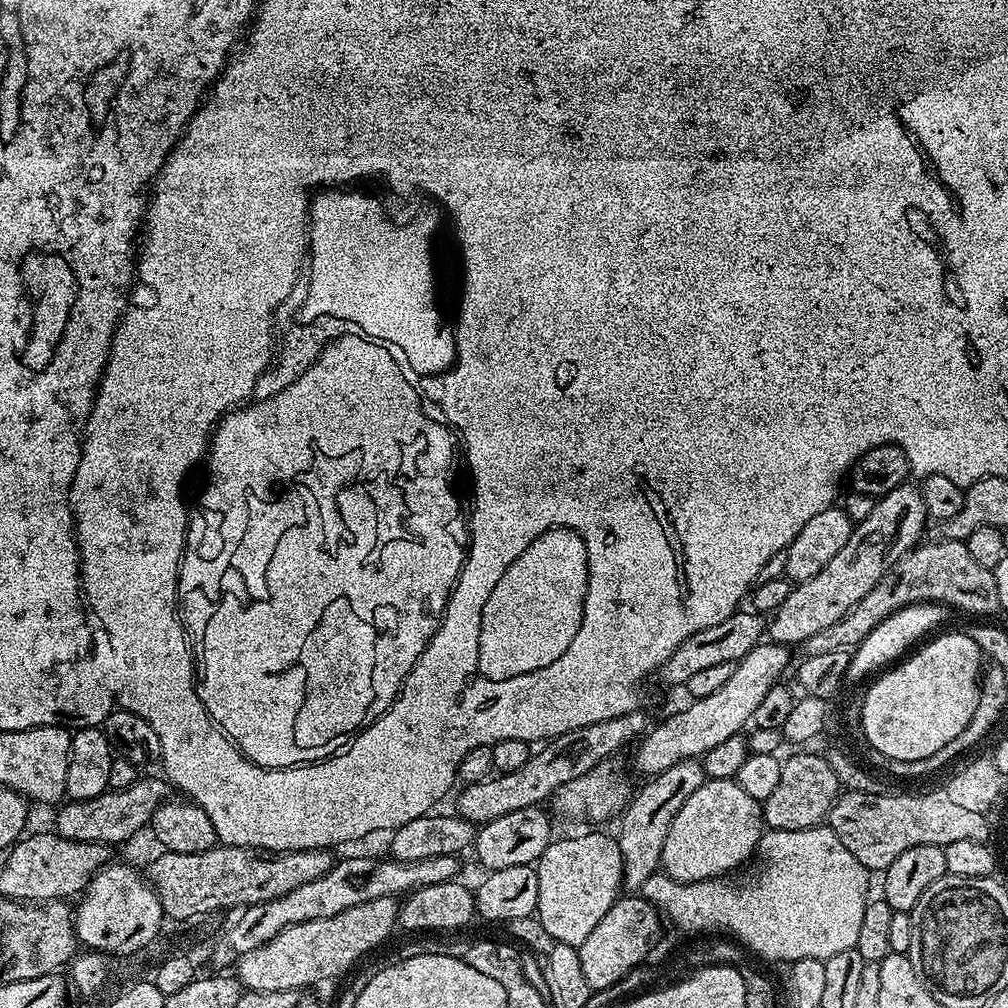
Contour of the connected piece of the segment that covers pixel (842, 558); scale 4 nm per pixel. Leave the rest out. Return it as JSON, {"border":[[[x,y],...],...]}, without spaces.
{"border":[[[899,484],[890,494],[879,497],[870,518],[853,527],[842,550],[834,554],[814,578],[793,587],[790,598],[786,598],[767,621],[766,636],[771,643],[800,646],[820,630],[833,626],[857,606],[903,556],[921,543],[924,523],[929,523],[930,517],[919,487],[910,485]]]}

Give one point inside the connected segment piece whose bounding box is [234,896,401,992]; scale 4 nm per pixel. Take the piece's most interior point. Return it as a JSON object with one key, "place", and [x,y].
{"place":[303,954]}

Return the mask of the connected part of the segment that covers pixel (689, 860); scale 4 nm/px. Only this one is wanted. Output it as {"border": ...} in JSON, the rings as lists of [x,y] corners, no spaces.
{"border":[[[705,779],[704,784],[698,786],[698,790],[690,794],[690,798],[686,798],[682,810],[674,814],[674,822],[670,822],[670,834],[666,834],[666,846],[662,846],[660,868],[663,875],[683,884],[727,877],[727,872],[734,871],[739,864],[746,863],[751,856],[753,859],[754,853],[760,847],[760,837],[765,831],[761,801],[750,798],[750,794],[746,794],[746,790],[742,790],[742,786],[738,786],[735,779]]]}

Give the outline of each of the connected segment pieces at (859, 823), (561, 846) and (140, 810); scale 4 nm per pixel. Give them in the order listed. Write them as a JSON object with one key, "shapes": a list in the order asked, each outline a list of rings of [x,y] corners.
{"shapes":[[[[942,790],[900,792],[897,796],[845,791],[836,797],[836,803],[828,814],[827,823],[834,830],[834,834],[838,834],[838,842],[842,842],[842,846],[846,846],[846,850],[850,850],[850,854],[854,854],[854,858],[858,858],[858,862],[862,862],[862,866],[872,874],[883,873],[884,869],[894,862],[894,858],[898,858],[898,854],[906,854],[906,850],[914,846],[935,844],[943,846],[950,842],[985,842],[990,836],[989,825],[981,814],[953,804]]],[[[584,832],[581,836],[553,839],[536,861],[538,906],[536,919],[542,922],[553,942],[579,949],[594,926],[606,918],[606,910],[622,895],[624,863],[616,836],[604,832]]],[[[148,776],[145,780],[144,777],[137,778],[130,786],[103,792],[98,798],[65,803],[56,816],[54,830],[62,838],[70,838],[78,842],[123,845],[132,834],[151,825],[154,810],[158,810],[169,799],[170,785],[167,779],[157,776]]]]}

